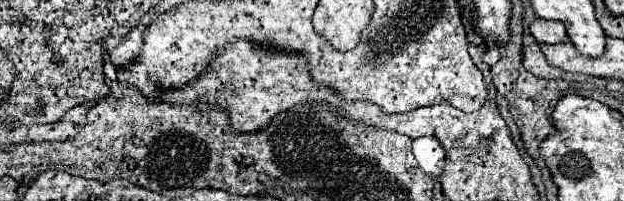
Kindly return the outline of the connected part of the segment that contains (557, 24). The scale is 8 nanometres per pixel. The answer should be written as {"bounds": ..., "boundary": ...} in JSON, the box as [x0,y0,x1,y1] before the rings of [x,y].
{"bounds":[531,19,567,43],"boundary":[[[535,19],[531,23],[531,35],[537,39],[537,43],[561,43],[567,41],[567,33],[561,21],[547,21],[547,19]]]}

